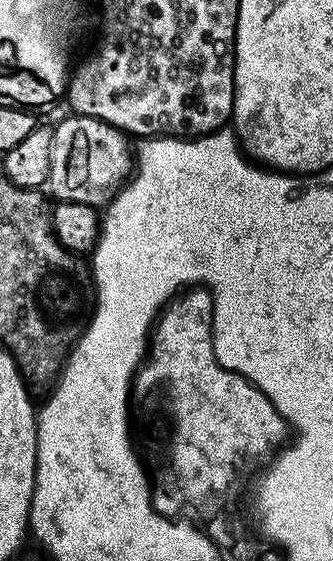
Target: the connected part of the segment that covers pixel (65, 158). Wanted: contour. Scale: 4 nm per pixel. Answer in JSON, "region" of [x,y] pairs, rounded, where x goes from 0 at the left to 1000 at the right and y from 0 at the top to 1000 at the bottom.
{"region":[[[246,207],[210,209],[180,221],[177,232],[171,225],[153,264],[153,280],[174,296],[171,310],[189,317],[210,310],[225,316],[216,324],[180,328],[174,351],[207,360],[306,369],[390,319],[399,308],[399,260],[381,255],[387,246],[372,234],[324,217]]]}

